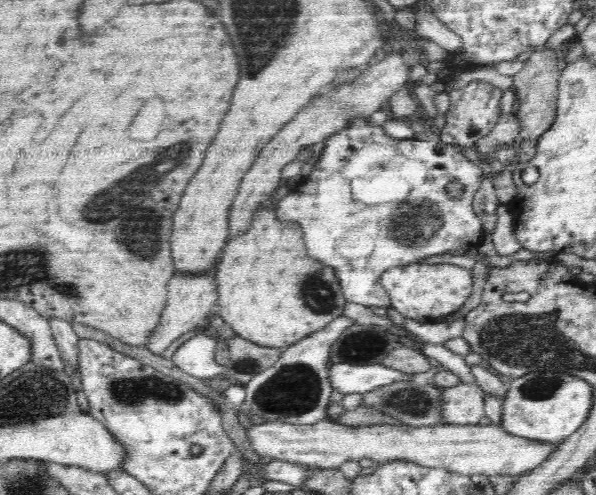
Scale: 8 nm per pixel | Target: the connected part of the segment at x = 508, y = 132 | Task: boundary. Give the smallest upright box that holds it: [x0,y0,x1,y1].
[474,112,520,154]

